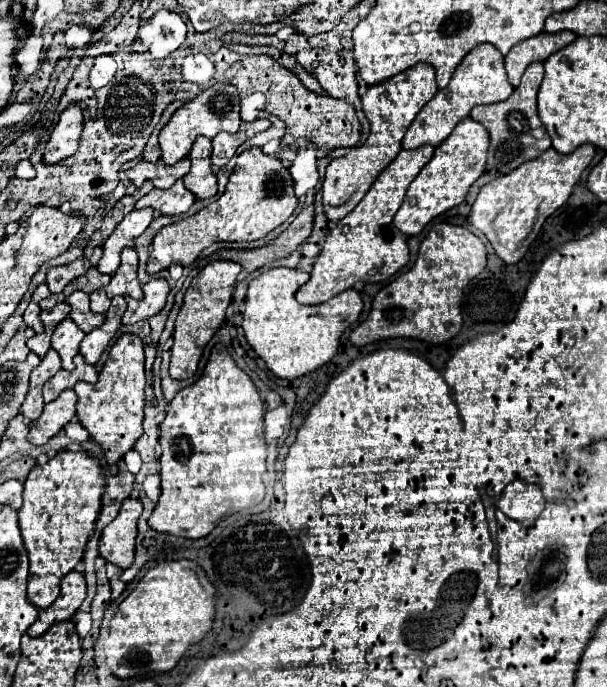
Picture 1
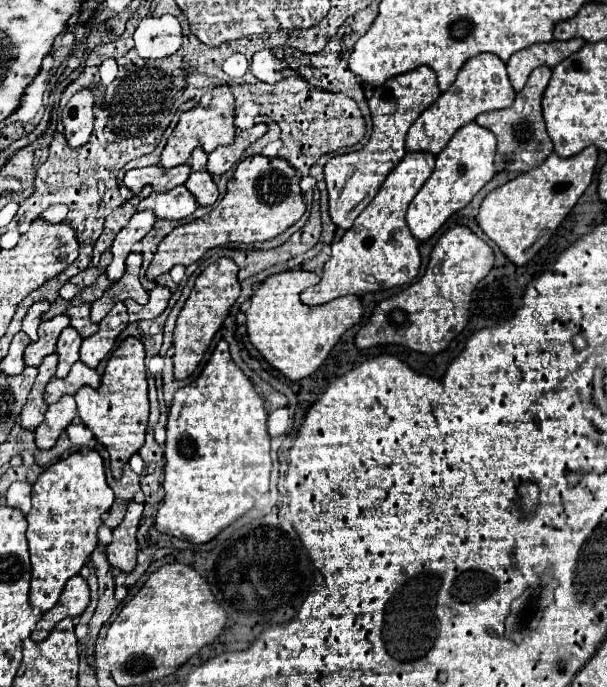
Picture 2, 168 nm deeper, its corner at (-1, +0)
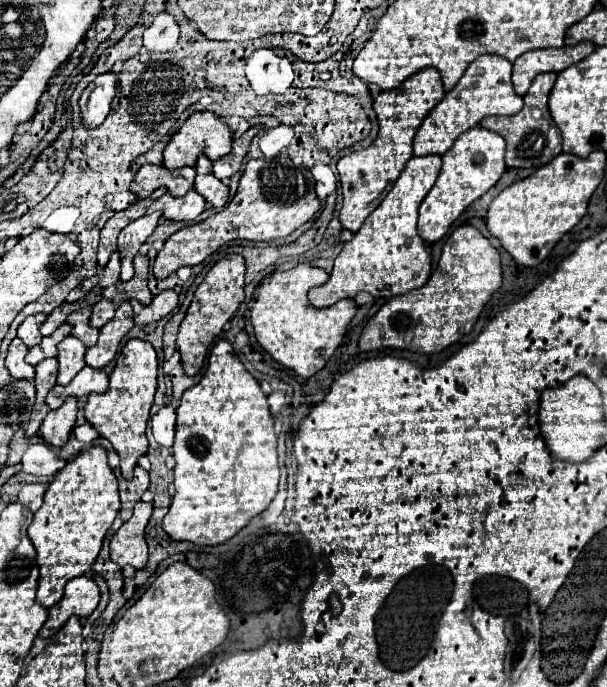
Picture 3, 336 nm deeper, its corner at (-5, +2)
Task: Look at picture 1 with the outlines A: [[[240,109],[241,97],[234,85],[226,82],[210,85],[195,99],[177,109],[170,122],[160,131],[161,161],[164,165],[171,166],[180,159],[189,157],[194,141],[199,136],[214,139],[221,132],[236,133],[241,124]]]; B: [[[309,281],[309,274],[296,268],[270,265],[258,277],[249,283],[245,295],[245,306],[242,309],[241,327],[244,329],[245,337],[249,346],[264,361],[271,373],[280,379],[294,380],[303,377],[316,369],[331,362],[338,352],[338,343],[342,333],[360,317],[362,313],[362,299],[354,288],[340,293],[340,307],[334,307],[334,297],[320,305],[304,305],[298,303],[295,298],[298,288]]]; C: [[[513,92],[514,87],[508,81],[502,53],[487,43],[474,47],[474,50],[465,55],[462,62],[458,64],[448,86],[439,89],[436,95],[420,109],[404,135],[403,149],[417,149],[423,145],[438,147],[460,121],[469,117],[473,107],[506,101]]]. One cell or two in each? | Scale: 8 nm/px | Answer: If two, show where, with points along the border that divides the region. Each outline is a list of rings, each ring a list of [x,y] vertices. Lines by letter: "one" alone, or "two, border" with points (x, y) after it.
A: one
B: one
C: one

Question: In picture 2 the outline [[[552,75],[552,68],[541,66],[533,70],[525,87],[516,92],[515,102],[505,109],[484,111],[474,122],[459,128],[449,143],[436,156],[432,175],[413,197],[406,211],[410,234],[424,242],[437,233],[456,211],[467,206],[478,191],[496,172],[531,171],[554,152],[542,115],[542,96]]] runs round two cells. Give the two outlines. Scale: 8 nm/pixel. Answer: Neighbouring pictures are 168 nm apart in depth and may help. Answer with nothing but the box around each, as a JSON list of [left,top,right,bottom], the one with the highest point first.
[[474,66,554,174],[406,123,496,242]]

